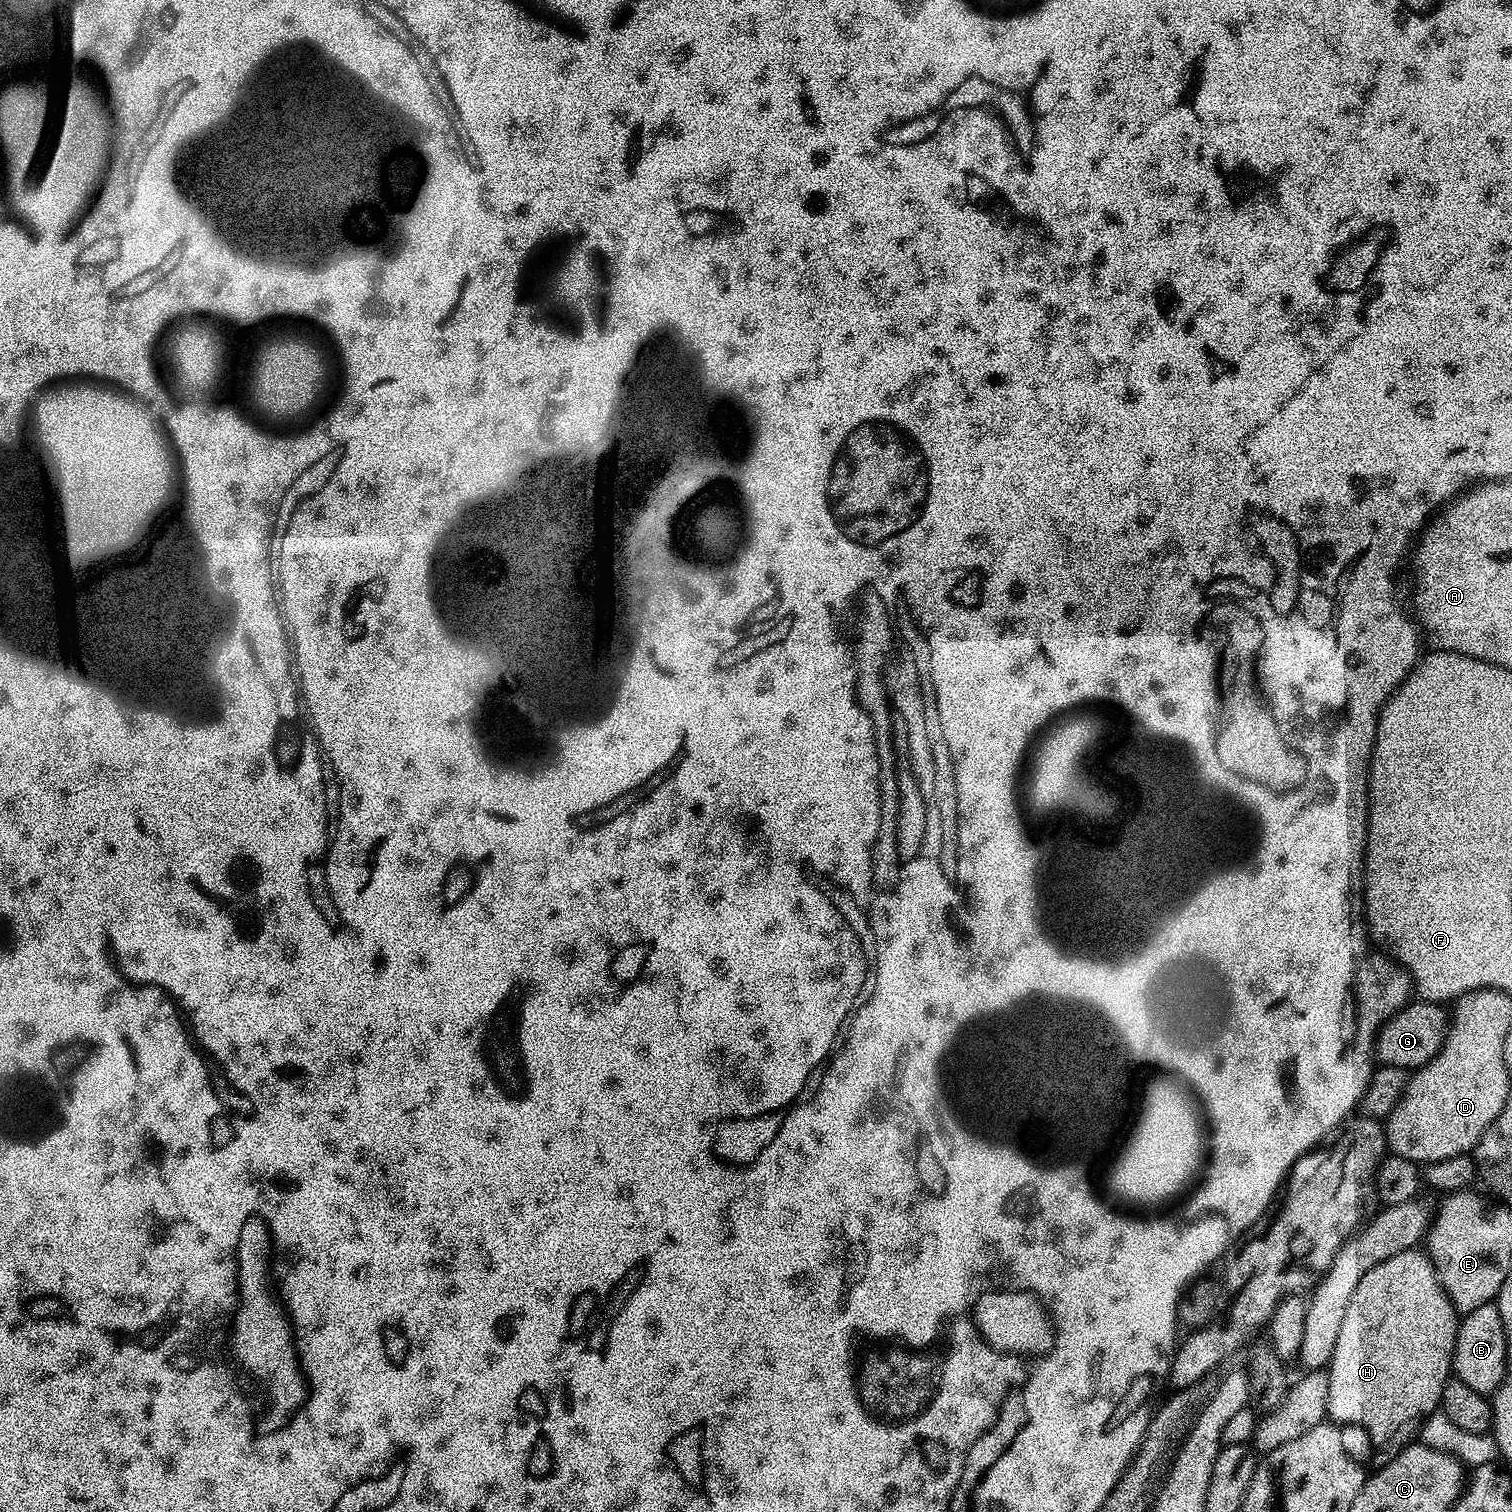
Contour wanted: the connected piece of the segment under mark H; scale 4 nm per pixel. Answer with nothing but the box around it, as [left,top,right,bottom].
[1326,1250,1458,1458]

